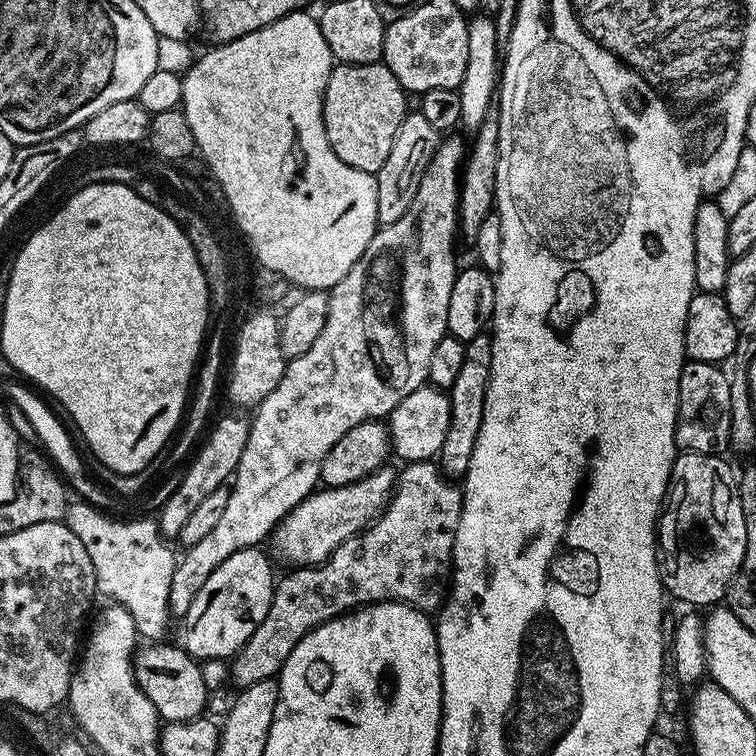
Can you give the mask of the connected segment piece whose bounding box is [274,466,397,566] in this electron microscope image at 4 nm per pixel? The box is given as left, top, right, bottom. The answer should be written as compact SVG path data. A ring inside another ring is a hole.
M388 466L379 468L374 474L362 478L350 486L313 491L311 496L307 496L289 516L285 516L277 524L274 533L277 554L288 563L288 566L311 566L327 560L338 546L342 546L342 542L346 542L351 536L356 536L364 531L369 524L374 523L388 509L388 504L392 500L392 493L396 491L397 477L397 473L391 472L390 469L391 467Z

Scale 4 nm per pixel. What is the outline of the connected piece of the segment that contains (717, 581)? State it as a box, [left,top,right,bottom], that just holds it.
[658,452,746,606]

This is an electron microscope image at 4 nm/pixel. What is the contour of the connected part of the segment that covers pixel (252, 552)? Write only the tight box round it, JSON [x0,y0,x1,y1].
[179,547,274,661]

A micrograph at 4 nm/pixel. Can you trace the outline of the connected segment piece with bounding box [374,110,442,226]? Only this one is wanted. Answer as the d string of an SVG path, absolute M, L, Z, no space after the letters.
M412 110L405 115L402 126L398 126L398 134L394 134L390 155L386 162L382 162L382 170L374 173L378 190L378 225L387 226L398 222L398 218L410 210L410 202L414 202L414 194L418 194L422 174L426 174L426 166L432 161L441 139L441 133L430 126L430 121L420 111Z

